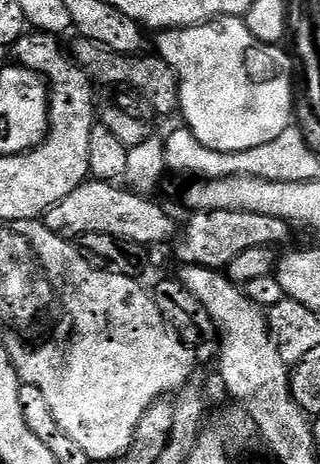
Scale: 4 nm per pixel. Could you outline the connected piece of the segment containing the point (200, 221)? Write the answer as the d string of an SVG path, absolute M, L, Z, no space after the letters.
M200 210L190 215L187 227L182 227L175 246L176 263L223 270L249 249L279 248L291 238L292 223L277 216L261 216L244 210Z

